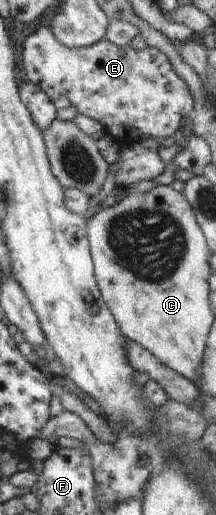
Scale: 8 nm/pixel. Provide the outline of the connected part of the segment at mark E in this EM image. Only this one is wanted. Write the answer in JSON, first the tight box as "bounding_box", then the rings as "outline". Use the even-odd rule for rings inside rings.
{"bounding_box":[20,23,194,140],"outline":[[[40,23],[38,29],[23,42],[20,60],[23,62],[27,80],[39,86],[52,101],[59,96],[65,96],[82,117],[97,120],[117,139],[122,134],[131,134],[133,140],[142,140],[151,136],[158,140],[179,135],[183,120],[193,114],[194,100],[187,83],[175,72],[168,56],[165,56],[157,47],[135,50],[131,45],[120,47],[107,38],[103,38],[85,48],[69,48],[63,46],[53,36],[47,24]]]}

